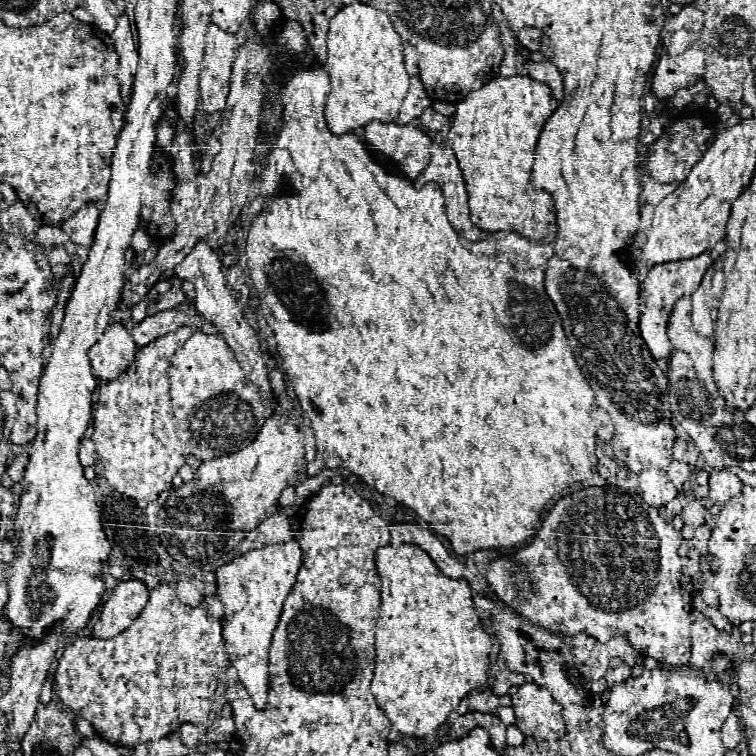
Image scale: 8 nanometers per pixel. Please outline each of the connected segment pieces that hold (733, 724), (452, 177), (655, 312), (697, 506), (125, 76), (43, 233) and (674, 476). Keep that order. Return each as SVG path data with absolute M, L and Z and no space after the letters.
M732 711L730 717L726 719L724 727L722 727L722 745L726 749L736 749L740 741L742 741L742 729L740 729L740 723L738 723L736 713Z
M438 149L428 165L428 169L414 181L416 187L422 187L424 181L436 181L444 193L444 207L448 207L448 221L454 231L466 241L480 241L486 237L484 231L476 229L470 223L468 205L466 205L466 189L462 183L460 169L456 165L454 155L448 149Z
M708 251L696 255L696 257L688 257L688 259L678 259L678 261L666 261L666 263L656 263L648 269L644 283L642 283L642 299L646 309L642 309L640 319L638 319L638 331L640 337L644 339L646 347L650 349L650 353L654 357L668 357L672 351L670 339L668 339L668 313L674 305L674 301L686 293L692 293L696 287L700 287L704 275L710 271L710 267L714 265L714 259Z
M690 499L686 505L684 505L684 511L682 511L682 517L684 517L684 523L692 529L696 529L698 525L704 523L704 509L702 509L702 503L700 499Z
M122 15L116 19L116 29L112 33L112 43L114 43L114 53L118 57L118 67L116 67L116 87L122 97L122 111L126 111L126 105L130 101L130 89L134 83L134 73L138 67L138 55L132 45L130 37L130 27L128 27L128 17Z
M48 223L48 225L36 225L34 233L36 233L36 239L34 239L34 241L36 241L40 247L64 245L64 247L68 249L68 253L74 255L76 245L68 239L68 235L64 233L64 229L62 229L60 225L52 225L52 223Z
M672 459L670 465L666 467L666 473L668 473L668 477L670 477L670 481L672 481L674 485L680 485L680 483L684 483L684 481L688 479L688 467L686 467L684 461Z

